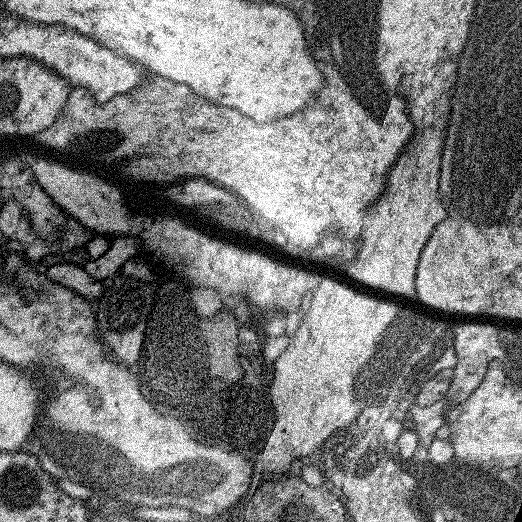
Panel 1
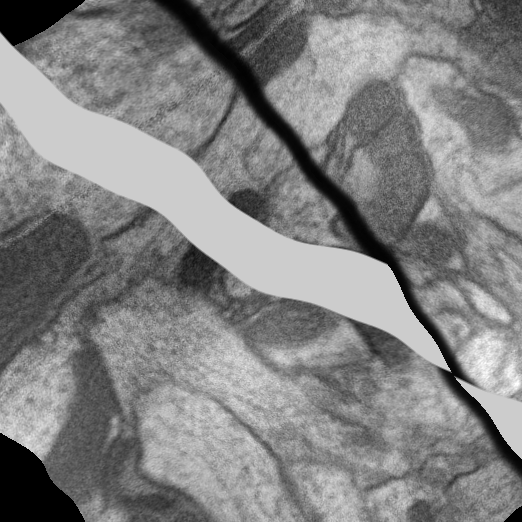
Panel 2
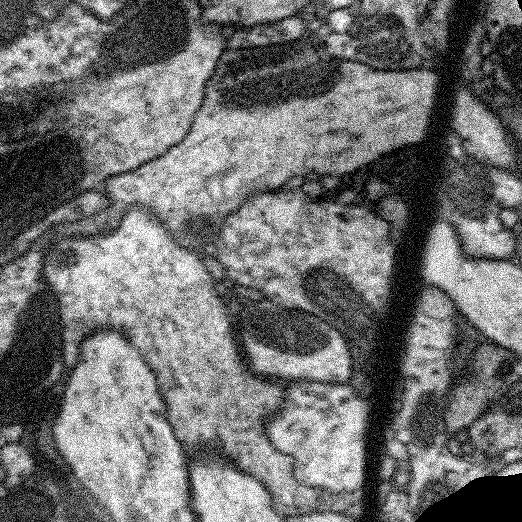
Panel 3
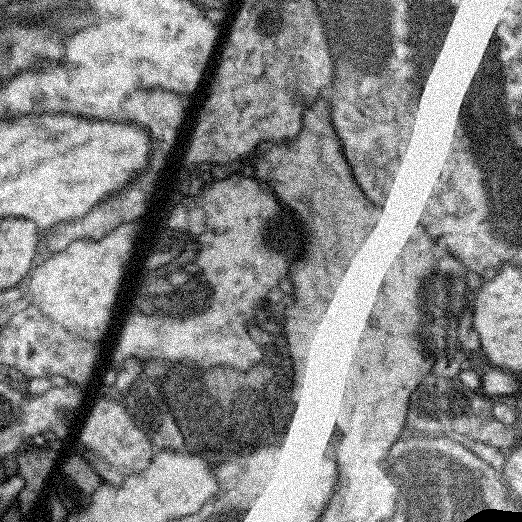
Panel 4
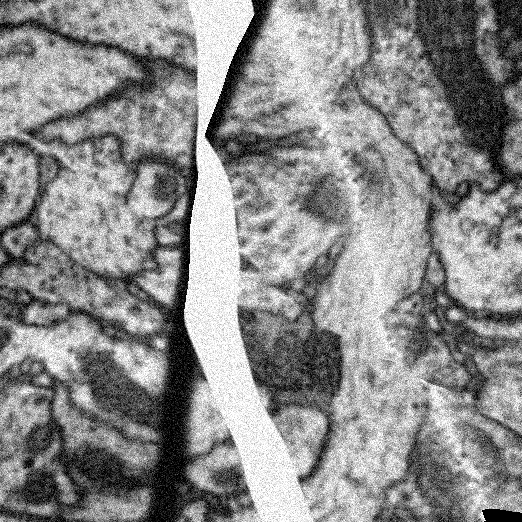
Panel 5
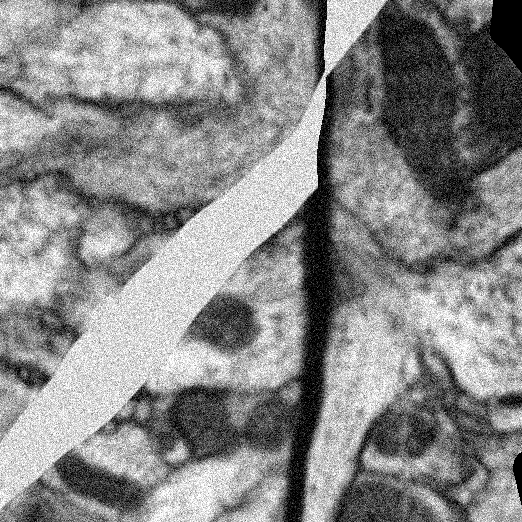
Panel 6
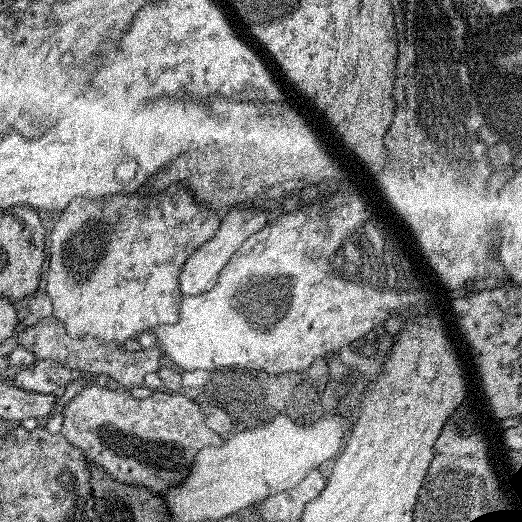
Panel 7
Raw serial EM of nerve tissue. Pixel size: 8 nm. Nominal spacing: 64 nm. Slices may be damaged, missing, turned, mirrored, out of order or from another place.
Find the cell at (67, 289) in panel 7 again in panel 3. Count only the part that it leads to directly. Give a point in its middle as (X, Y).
(339, 439)

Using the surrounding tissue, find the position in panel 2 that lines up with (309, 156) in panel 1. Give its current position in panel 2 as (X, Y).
(178, 367)

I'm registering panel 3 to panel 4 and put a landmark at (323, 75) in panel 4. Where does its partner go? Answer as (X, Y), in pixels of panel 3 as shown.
(92, 191)

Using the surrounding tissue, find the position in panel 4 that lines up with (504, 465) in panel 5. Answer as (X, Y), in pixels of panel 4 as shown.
(479, 503)

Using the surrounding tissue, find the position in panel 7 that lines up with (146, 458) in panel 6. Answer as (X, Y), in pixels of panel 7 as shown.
(187, 422)

